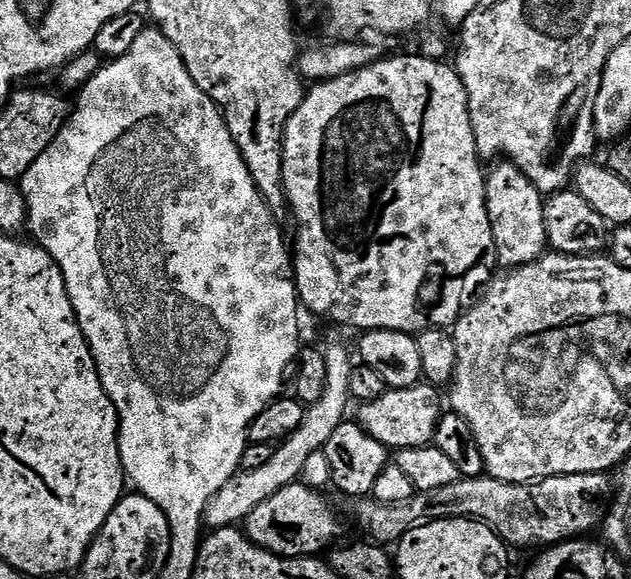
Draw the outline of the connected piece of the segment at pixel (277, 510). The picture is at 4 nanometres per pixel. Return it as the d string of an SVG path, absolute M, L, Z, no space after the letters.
M302 483L284 486L266 502L261 502L244 521L246 537L273 556L314 558L338 536L338 520L329 502L316 489Z

